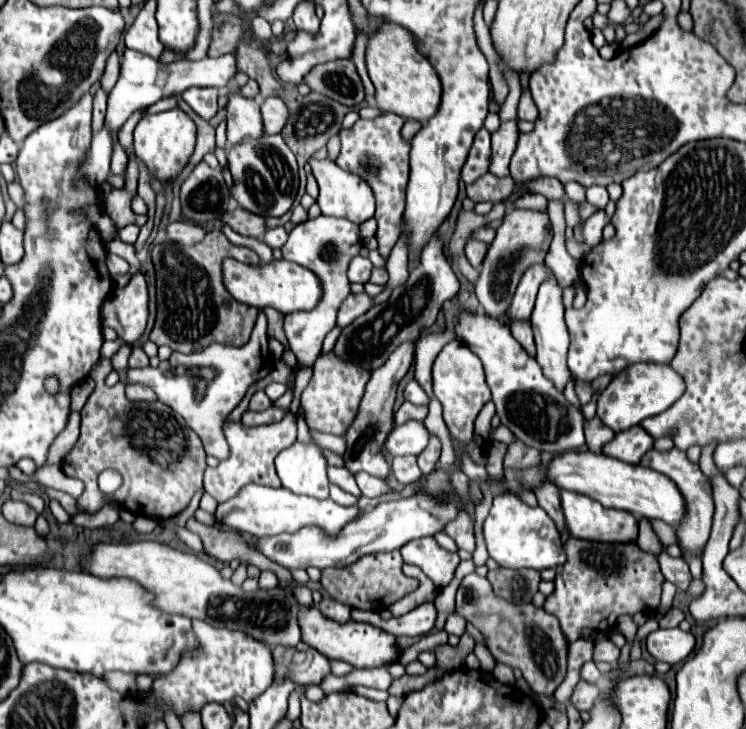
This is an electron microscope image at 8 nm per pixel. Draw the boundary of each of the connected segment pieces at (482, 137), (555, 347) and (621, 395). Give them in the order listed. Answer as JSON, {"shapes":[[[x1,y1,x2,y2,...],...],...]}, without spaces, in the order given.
{"shapes":[[[480,128,474,136,474,144,470,148,468,160,462,168,462,180,464,184,476,182,480,176,488,174,492,162,492,150,490,150,490,132,486,128]],[[548,268,548,278,542,282,536,298,536,306,532,312,532,330,534,330,534,342,536,342,536,360,542,366,542,372,554,382,558,390,564,390,566,382,570,380,570,370,566,366,566,354,570,344,570,334,564,322,564,304,562,304,562,286,556,280,556,274]],[[652,364,628,366,628,370,616,374,616,378,612,378,608,388,598,396,596,402,598,418,618,434,622,430,640,424,644,418,668,410,682,394,684,394,684,380,670,366,652,366]]]}

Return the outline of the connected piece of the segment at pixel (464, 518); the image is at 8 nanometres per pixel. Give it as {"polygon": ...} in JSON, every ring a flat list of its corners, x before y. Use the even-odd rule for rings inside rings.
{"polygon":[[464,510,444,526,444,532,456,542,458,548,474,552,474,546,476,546,474,528,472,528,472,520,468,518,468,514]]}

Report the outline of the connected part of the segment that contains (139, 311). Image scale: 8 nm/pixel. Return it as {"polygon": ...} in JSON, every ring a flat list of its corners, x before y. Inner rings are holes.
{"polygon":[[138,272,124,288,114,288,104,300,100,314,104,326,114,328,118,338,134,344,148,324,148,288,144,276]]}

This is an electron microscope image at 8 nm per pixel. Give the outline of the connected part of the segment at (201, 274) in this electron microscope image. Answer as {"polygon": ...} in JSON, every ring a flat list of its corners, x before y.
{"polygon":[[212,230,194,246,184,246,172,240,152,248,152,262,156,268,156,298,158,316,150,340,156,346,170,346,176,352,196,352,214,342,244,346,250,340,258,310,236,302,222,282,222,262,234,258,250,266,258,266,260,258,246,246,236,246,226,240,220,230]]}

